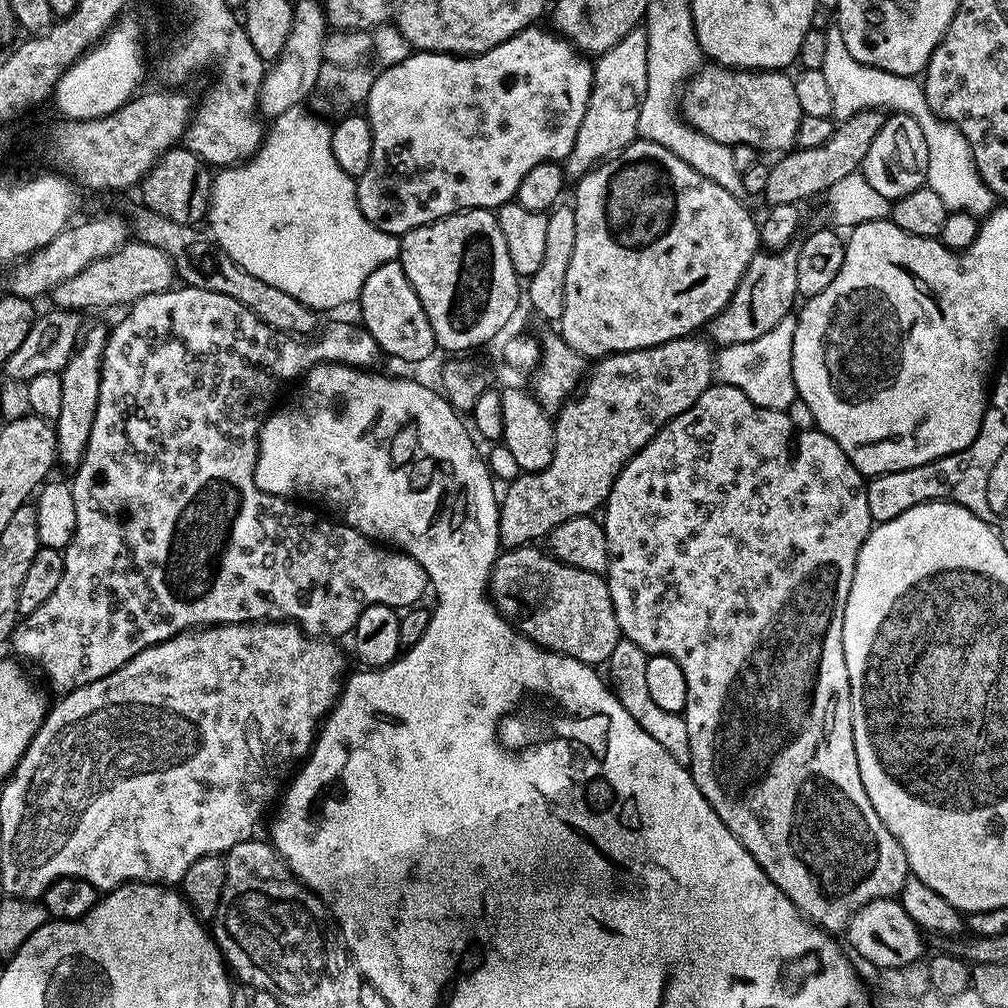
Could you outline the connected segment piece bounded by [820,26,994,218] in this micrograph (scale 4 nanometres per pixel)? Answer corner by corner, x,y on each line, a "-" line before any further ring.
839,26
829,27
827,34
826,58
820,72
826,74
826,82
830,85
832,116
841,122
864,109
887,110
892,114
908,113
924,127
926,147
929,150
927,187
932,188
934,194
938,194
938,198
942,198
942,202
946,202
951,211
968,212
977,218
987,216
994,207
994,197
978,174
970,146
950,121
939,119
930,110
923,83
919,79
890,74
855,60
850,50
846,50
846,42
842,42

